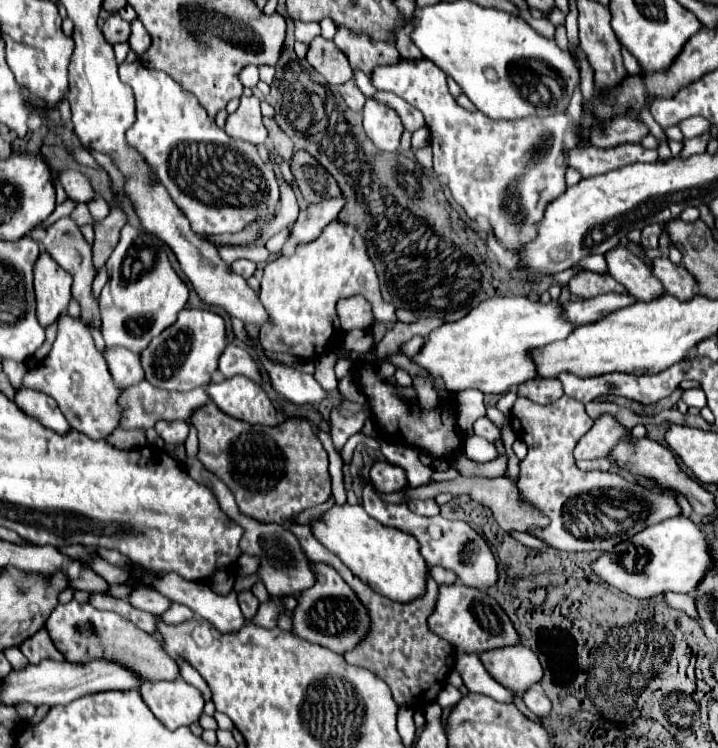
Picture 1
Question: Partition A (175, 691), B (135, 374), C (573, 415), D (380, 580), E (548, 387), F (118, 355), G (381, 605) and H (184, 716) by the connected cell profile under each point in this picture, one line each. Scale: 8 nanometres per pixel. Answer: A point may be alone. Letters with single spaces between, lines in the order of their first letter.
A H
B F
C
D
E
G

